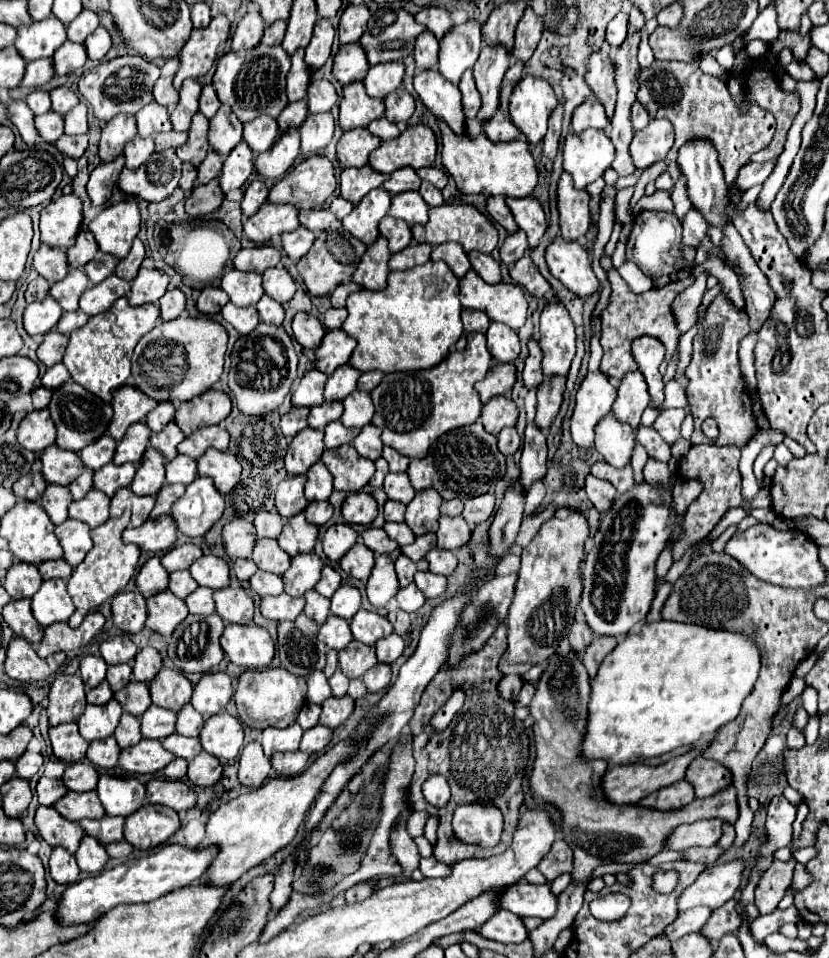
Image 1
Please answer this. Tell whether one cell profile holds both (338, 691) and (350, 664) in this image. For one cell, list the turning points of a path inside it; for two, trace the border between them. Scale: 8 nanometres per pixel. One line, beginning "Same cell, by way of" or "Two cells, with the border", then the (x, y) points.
Two cells, with the border (338, 668), (341, 668), (341, 671), (350, 680)

